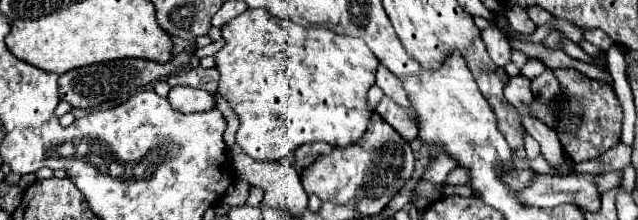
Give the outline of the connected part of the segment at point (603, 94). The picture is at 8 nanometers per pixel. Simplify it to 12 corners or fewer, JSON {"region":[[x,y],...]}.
{"region":[[556,69],[576,135],[558,135],[574,163],[620,141],[622,107],[610,85]]}

